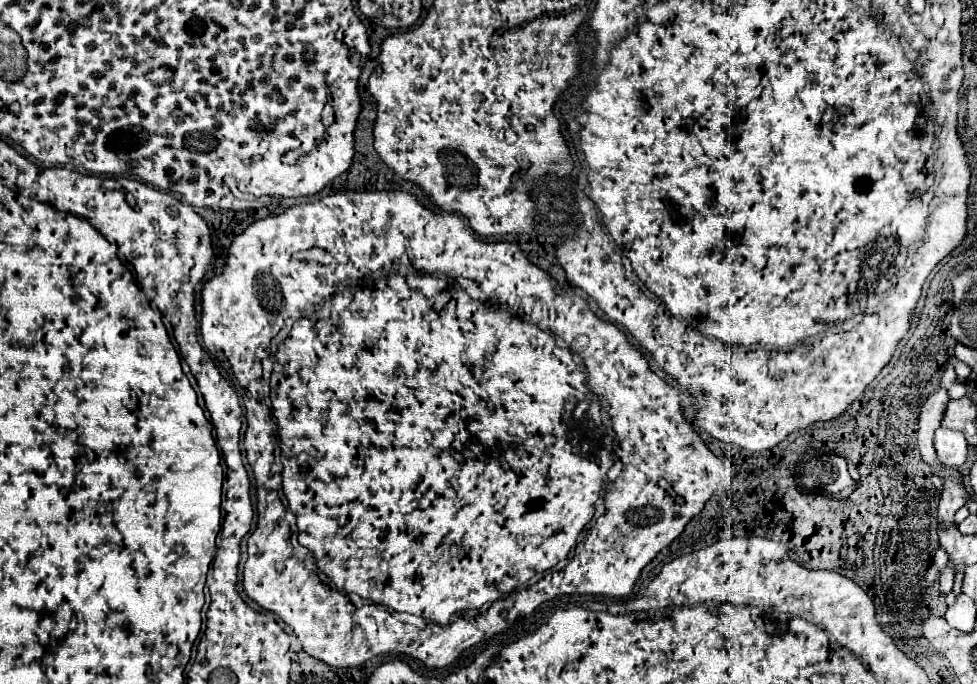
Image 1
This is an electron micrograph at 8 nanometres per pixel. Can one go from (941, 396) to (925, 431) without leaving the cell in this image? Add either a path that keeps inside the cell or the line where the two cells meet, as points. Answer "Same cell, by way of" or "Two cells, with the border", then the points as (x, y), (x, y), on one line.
Same cell, by way of (933, 414)

